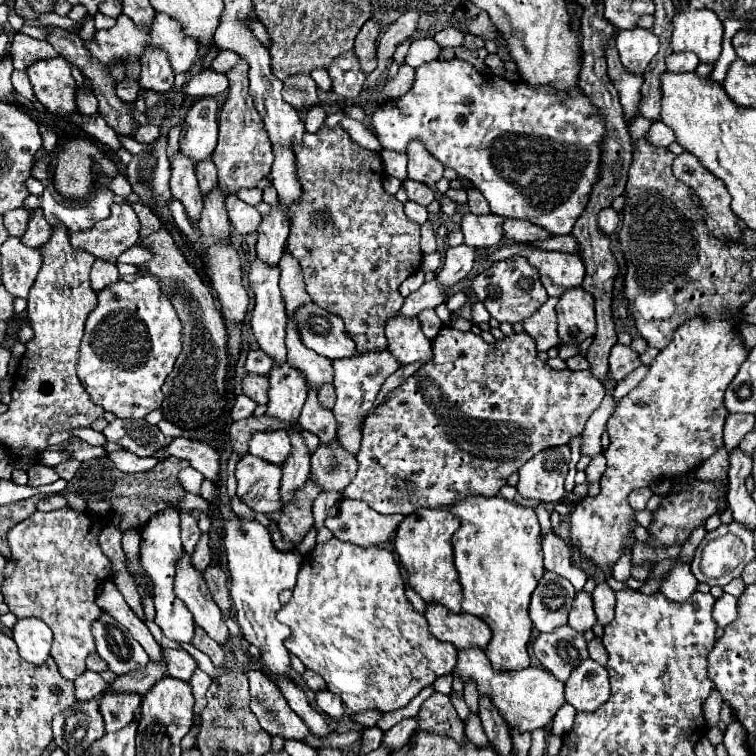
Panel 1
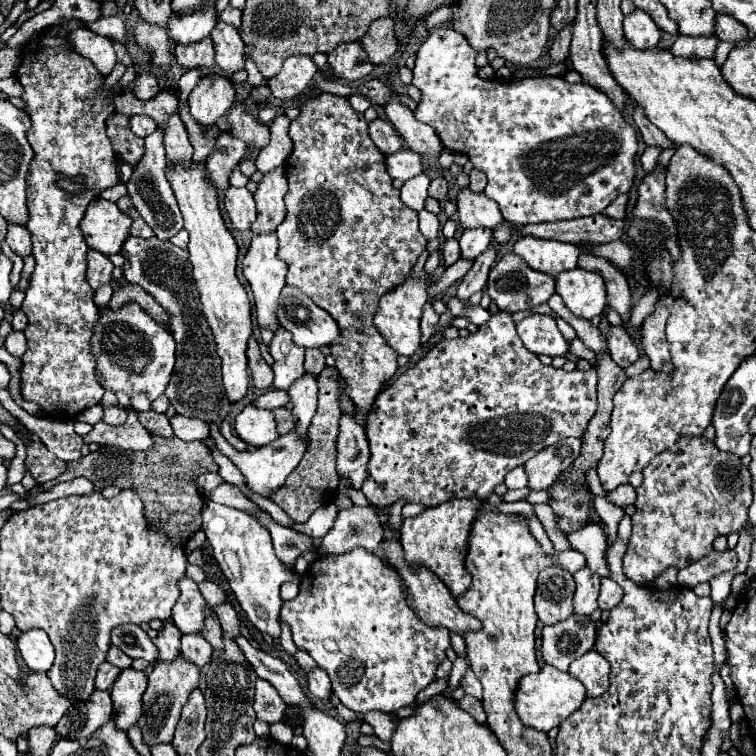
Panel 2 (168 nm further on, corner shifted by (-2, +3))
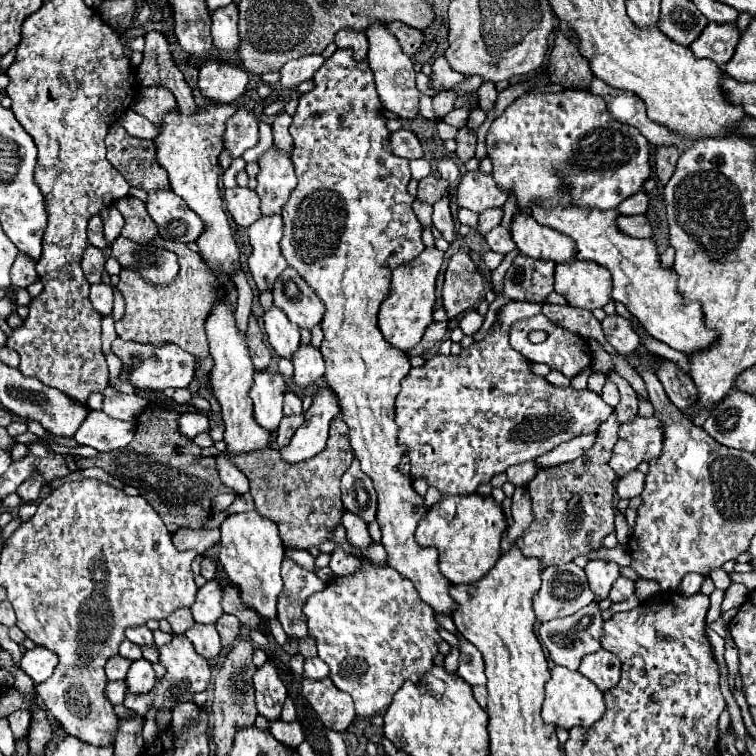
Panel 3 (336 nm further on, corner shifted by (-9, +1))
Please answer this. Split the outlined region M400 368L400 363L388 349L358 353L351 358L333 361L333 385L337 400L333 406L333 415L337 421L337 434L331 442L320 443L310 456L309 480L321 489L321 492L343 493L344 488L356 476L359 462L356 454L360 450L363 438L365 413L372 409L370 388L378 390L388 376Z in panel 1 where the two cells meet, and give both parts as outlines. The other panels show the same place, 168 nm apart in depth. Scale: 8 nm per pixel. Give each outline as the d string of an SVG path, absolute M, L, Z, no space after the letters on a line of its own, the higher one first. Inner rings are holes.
M388 349L358 353L351 358L333 361L333 385L337 400L333 406L333 415L337 421L337 439L341 447L350 454L357 454L363 438L363 423L365 413L372 409L370 402L370 388L378 390L388 376L400 368L400 363L392 356Z
M334 437L331 442L320 443L318 449L310 456L310 474L309 480L321 489L321 492L339 492L343 493L344 488L352 482L356 476L359 462L356 454L350 454L341 447L340 440Z

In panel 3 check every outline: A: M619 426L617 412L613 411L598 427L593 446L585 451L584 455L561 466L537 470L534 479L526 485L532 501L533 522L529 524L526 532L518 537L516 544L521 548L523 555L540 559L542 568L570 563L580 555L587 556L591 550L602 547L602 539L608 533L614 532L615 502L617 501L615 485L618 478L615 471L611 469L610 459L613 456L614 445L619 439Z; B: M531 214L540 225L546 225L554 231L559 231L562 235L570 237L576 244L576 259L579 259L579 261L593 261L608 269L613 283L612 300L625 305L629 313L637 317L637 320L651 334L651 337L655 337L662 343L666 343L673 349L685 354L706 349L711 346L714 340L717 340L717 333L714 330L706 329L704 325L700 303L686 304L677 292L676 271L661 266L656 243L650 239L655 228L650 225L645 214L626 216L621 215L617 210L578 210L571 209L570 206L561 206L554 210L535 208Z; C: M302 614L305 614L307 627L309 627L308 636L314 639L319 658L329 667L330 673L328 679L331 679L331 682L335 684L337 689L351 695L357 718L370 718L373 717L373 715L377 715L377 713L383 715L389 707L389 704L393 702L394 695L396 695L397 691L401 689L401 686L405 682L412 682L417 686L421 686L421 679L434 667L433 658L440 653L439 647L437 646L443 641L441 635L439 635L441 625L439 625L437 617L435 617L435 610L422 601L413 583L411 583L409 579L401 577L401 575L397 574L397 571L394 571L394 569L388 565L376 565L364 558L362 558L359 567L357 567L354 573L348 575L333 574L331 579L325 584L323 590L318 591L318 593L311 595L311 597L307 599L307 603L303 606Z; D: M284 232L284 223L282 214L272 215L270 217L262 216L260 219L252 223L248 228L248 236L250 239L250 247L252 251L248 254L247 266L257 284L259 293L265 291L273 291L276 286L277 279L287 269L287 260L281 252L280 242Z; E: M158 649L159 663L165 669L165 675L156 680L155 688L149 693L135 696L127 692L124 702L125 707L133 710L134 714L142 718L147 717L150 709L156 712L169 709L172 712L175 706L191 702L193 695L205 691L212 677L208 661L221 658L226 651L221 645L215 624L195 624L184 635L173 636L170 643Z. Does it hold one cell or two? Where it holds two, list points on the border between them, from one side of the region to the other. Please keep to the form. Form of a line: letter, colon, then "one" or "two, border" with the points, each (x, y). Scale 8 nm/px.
A: one
B: two, border (619, 213), (614, 221), (614, 225), (618, 230), (631, 237), (649, 238)
C: one
D: one
E: two, border (183, 636), (192, 644), (194, 650), (207, 661)

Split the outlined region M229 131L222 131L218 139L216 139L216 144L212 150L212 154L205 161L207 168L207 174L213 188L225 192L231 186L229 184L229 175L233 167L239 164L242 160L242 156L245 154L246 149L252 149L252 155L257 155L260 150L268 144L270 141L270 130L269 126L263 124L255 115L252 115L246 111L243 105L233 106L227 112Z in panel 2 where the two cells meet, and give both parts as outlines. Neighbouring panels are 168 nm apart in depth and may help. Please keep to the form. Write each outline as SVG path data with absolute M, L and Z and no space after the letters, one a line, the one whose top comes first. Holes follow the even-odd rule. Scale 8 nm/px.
M243 105L233 106L227 112L229 133L247 143L252 155L257 155L270 141L269 126L263 124L255 115L246 111Z
M228 131L220 133L212 154L205 161L213 188L225 192L231 187L229 184L230 172L236 164L241 162L246 149L248 149L247 143L238 140L238 137L231 136Z

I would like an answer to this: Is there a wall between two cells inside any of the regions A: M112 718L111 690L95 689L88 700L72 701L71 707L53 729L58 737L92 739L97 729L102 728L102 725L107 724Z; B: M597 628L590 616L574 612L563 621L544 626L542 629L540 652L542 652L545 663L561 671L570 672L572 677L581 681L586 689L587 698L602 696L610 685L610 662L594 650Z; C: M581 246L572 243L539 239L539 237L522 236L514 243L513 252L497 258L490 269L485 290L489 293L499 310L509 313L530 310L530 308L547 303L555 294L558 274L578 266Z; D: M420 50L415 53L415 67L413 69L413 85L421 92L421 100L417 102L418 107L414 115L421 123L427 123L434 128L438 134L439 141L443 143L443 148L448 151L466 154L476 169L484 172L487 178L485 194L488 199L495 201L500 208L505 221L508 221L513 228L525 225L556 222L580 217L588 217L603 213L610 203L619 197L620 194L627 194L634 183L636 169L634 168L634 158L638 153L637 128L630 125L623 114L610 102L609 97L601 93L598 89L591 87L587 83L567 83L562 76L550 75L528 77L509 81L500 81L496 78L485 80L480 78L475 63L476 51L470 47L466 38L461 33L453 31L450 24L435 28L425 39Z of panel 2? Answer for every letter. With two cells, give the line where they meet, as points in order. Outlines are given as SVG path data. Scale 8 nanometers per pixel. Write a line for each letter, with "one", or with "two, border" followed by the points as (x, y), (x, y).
A: one
B: two, border (593, 649), (579, 655), (569, 665), (568, 671)
C: two, border (513, 252), (518, 254), (532, 268), (546, 272), (554, 278)
D: one

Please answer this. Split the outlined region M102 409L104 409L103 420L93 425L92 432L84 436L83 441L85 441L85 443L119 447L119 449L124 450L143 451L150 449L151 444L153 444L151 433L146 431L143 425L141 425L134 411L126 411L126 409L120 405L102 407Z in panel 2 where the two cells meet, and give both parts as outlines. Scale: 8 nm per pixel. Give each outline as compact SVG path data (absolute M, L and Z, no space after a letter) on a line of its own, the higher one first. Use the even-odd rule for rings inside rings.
M114 405L111 407L102 407L103 421L111 426L122 426L127 418L127 411L120 405Z
M127 411L127 418L122 426L111 426L103 420L93 425L92 432L84 436L85 443L101 446L119 447L124 450L143 451L153 444L151 433L138 421L134 411Z

